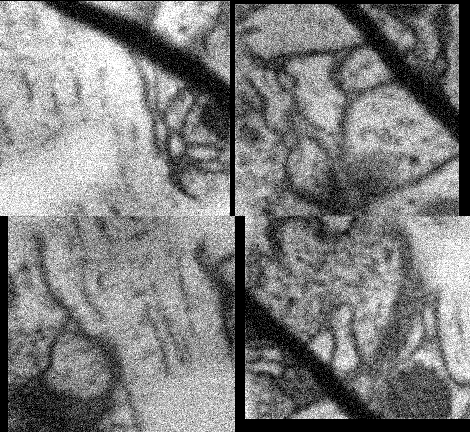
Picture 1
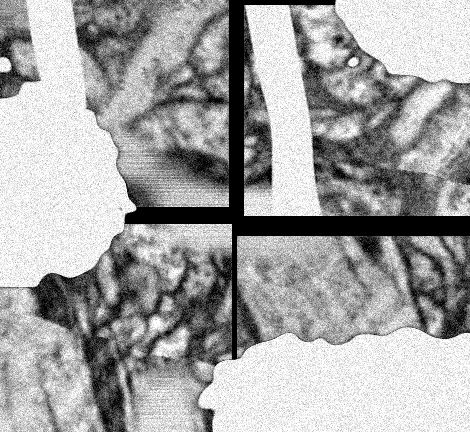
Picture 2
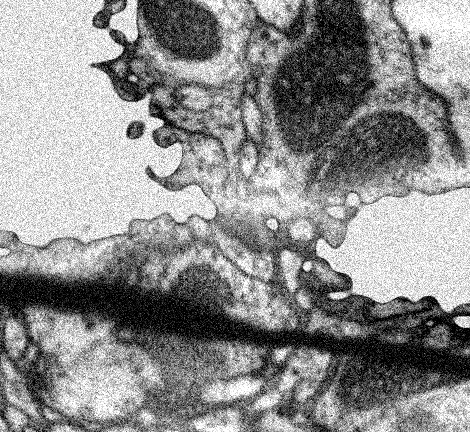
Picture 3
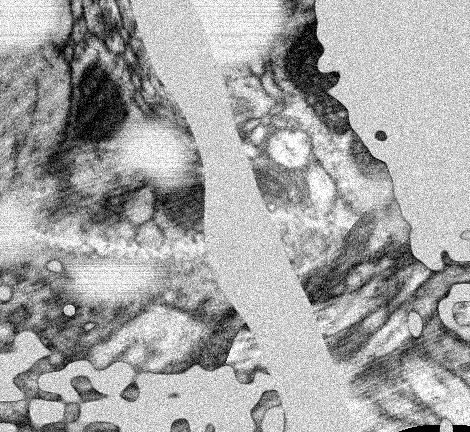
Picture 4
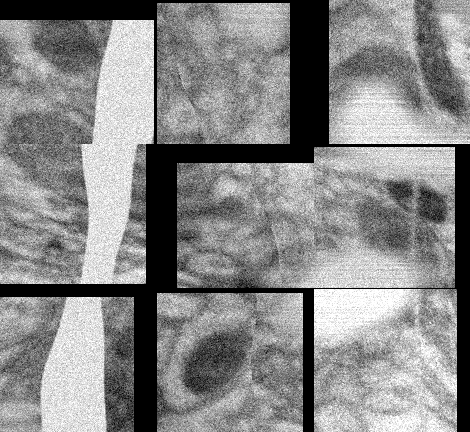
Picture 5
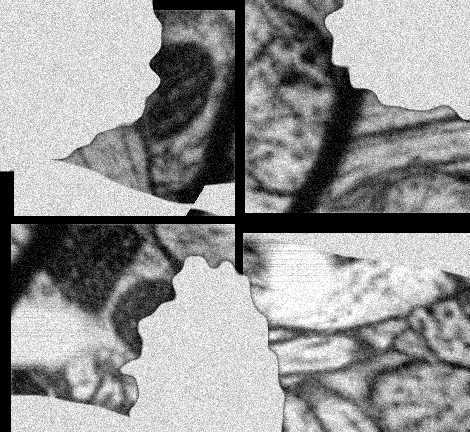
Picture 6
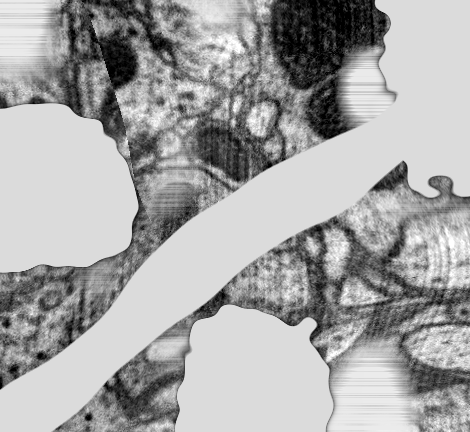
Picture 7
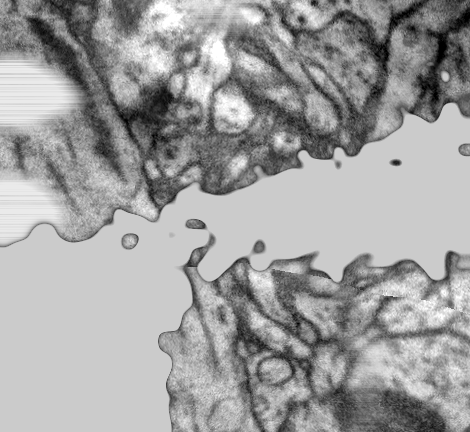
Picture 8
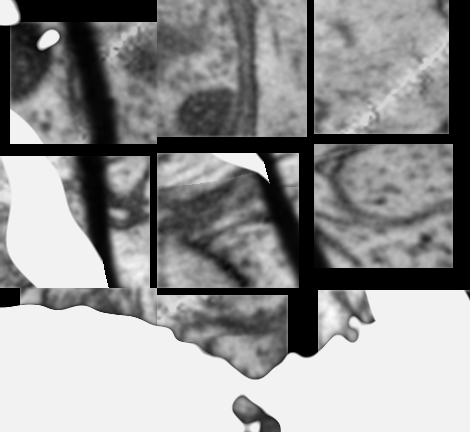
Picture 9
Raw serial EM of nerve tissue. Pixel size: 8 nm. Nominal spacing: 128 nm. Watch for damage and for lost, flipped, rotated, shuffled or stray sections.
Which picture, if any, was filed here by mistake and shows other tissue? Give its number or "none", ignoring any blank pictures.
5

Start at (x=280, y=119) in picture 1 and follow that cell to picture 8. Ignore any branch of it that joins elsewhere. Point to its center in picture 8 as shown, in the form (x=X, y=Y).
(x=264, y=286)

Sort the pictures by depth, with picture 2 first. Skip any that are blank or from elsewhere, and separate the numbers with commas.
2, 8, 1, 9, 6, 4, 7, 3

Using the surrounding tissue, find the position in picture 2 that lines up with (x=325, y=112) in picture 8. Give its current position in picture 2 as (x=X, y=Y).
(x=326, y=135)

